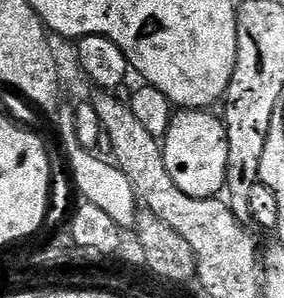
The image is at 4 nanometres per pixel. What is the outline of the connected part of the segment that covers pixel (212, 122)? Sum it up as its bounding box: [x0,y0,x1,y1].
[162,109,229,198]

